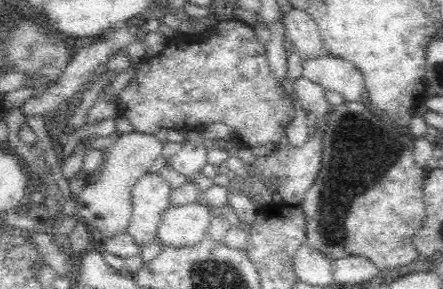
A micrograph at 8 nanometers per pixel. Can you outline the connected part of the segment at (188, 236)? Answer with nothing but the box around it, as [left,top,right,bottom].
[157,200,210,247]

